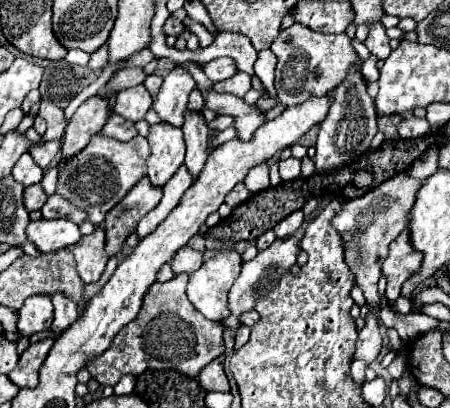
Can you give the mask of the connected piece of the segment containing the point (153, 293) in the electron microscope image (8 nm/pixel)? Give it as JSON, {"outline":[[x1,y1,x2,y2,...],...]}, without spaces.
{"outline":[[177,274,173,280,151,284,143,296,139,316,115,334,111,346,103,354,93,356,87,362,91,378,103,386,115,386,121,376,139,376,145,370,177,370,195,378,201,368,221,356,225,352,221,324,207,320,201,312,195,312,195,306,187,300,185,288,187,274]]}

